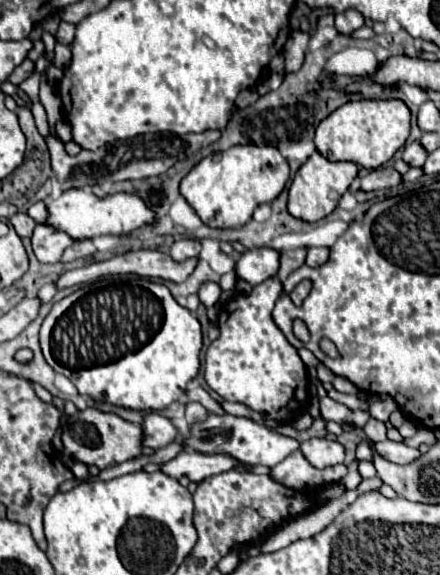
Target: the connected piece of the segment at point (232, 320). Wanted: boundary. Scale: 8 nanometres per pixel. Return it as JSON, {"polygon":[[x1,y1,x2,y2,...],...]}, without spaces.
{"polygon":[[277,276,253,286,249,294,233,294,219,312,219,338,209,344,205,354,205,382,209,388,223,400,241,402,263,420,273,422,287,422,293,414,307,410,309,400,307,368,271,318,281,294,283,284]]}

